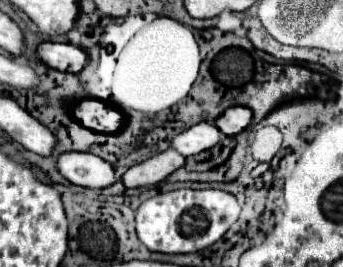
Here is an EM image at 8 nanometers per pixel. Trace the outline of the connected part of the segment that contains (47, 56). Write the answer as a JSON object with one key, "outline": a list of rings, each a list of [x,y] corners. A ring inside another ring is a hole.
{"outline":[[[42,41],[36,47],[36,57],[38,61],[62,73],[80,73],[88,59],[84,49],[74,47],[70,43],[52,43],[52,41]]]}

